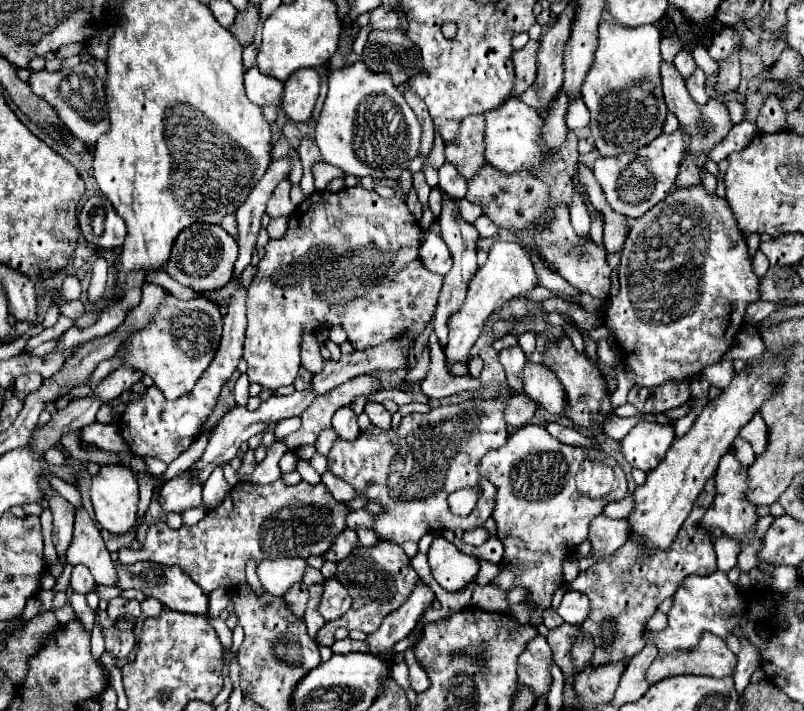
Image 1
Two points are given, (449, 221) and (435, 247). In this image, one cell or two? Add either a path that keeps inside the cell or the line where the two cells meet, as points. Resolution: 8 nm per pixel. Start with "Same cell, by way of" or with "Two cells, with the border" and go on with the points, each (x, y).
Two cells, with the border (437, 220), (440, 226), (441, 238), (448, 246), (448, 251), (453, 261), (452, 268), (442, 277)

